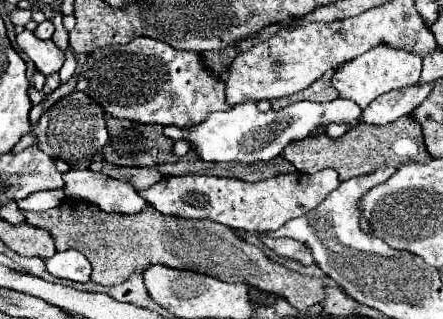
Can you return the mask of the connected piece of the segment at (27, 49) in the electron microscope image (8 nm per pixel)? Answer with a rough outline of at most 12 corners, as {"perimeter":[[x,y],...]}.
{"perimeter":[[24,29],[16,43],[44,75],[60,71],[64,53]]}

